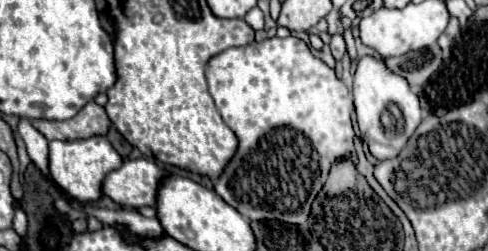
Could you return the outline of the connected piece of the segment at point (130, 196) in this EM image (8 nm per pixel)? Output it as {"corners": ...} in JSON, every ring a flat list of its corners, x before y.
{"corners":[[145,157,127,159,119,169,111,171,101,187,101,193,125,209,155,205,159,179,169,175,155,161]]}

